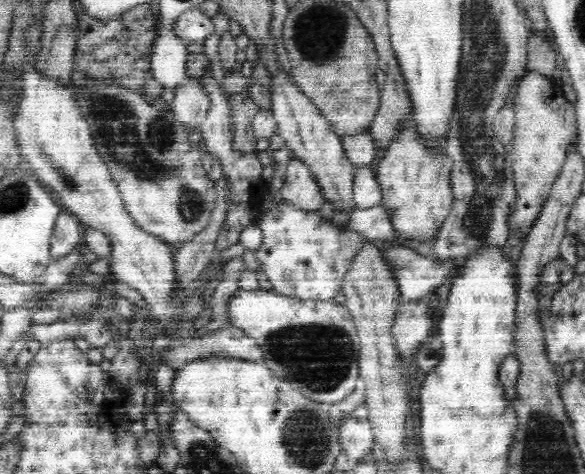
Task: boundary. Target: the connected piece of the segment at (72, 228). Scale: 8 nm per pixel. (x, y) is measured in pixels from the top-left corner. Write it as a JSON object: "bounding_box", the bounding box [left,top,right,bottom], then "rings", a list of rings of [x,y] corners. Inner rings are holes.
{"bounding_box":[50,211,81,259],"rings":[[[63,211],[56,219],[50,241],[50,254],[53,259],[62,259],[72,251],[81,249],[80,221],[76,215]]]}

